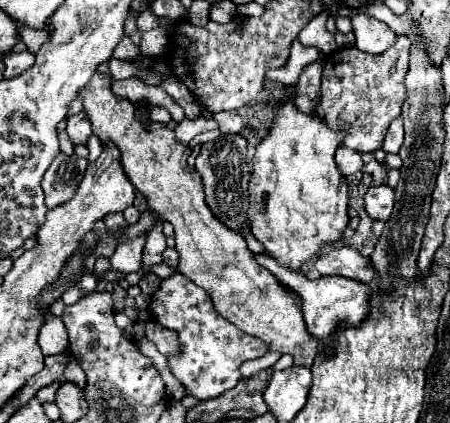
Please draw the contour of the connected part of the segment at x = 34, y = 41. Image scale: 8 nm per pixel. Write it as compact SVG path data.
M21 27L21 31L23 31L23 43L27 45L27 49L31 53L37 53L39 47L43 45L43 41L47 41L47 31L45 29L43 31L31 31L29 27Z

